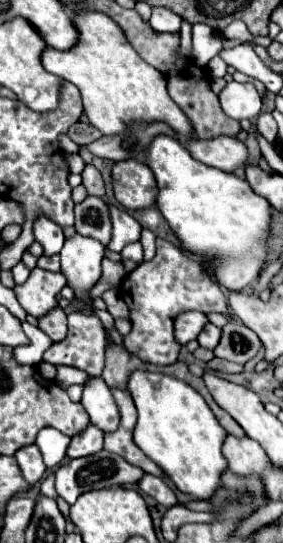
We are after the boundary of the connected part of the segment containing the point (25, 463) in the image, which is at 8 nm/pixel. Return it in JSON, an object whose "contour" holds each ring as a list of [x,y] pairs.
{"contour":[[[29,444],[29,446],[23,446],[21,450],[17,450],[17,462],[19,462],[19,470],[23,474],[23,478],[29,482],[29,484],[35,484],[43,478],[45,474],[45,462],[43,462],[43,456],[37,448],[37,444]]]}

